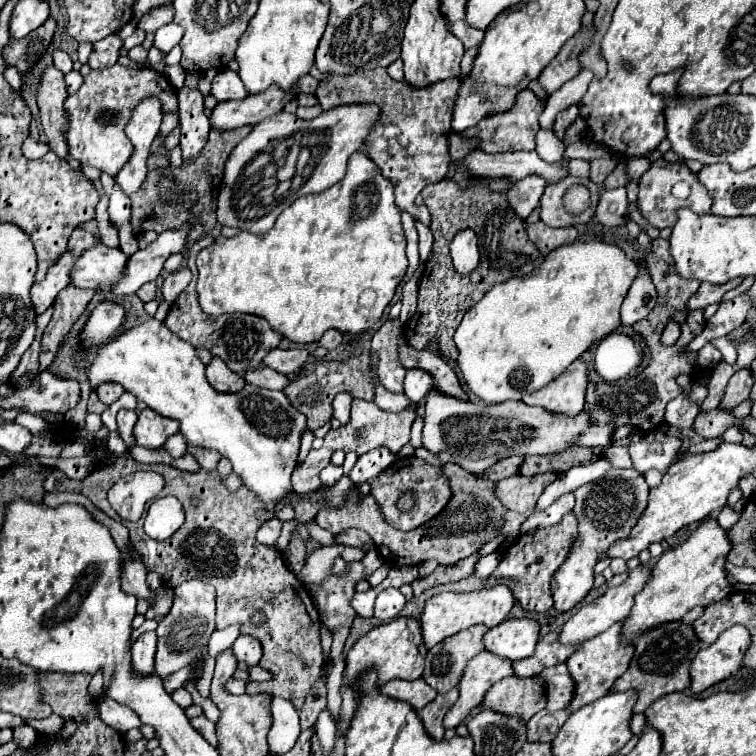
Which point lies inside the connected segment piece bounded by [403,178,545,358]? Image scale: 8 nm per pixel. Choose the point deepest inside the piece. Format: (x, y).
(444, 296)

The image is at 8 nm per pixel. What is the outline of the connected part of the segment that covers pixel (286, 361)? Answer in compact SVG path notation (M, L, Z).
M275 348L263 358L263 366L269 366L269 368L289 376L289 374L297 372L305 364L307 356L309 356L307 350L299 350L299 348L295 348L295 350L279 350L279 348Z

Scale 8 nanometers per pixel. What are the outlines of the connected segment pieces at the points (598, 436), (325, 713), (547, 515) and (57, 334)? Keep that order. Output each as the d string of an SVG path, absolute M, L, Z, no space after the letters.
M593 426L591 430L581 432L581 436L575 440L573 446L587 446L587 448L605 446L611 440L611 436L613 436L611 428L597 428L597 426Z
M329 708L321 710L317 724L315 724L315 730L317 730L317 736L319 736L323 750L329 752L335 744L335 720L333 720L333 714L329 712Z
M567 492L567 494L559 496L547 510L535 512L535 514L523 524L523 532L535 532L535 530L539 530L539 528L557 524L567 512L573 510L573 502L575 502L575 494L573 494L573 492Z
M67 286L55 298L55 312L51 322L47 324L43 338L41 338L41 354L39 354L39 372L47 370L49 364L55 360L59 348L65 344L67 334L71 332L73 324L79 320L83 310L93 298L93 290L81 290Z

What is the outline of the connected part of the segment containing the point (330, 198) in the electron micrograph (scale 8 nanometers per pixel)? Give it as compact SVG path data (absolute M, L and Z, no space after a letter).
M355 152L341 182L321 194L293 202L267 234L239 232L233 238L217 236L213 246L201 250L197 256L199 306L209 316L229 312L261 316L275 332L295 344L319 342L323 332L331 328L357 336L375 326L393 300L395 288L407 272L405 244L393 184L381 176L369 156Z

